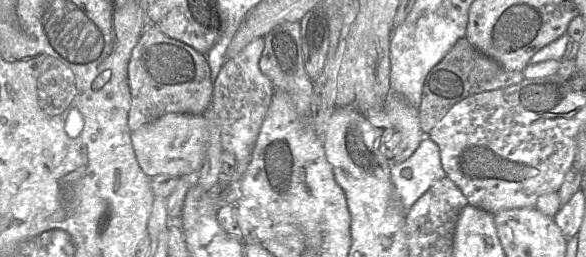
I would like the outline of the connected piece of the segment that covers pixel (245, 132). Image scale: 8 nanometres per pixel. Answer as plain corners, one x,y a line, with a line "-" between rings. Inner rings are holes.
263,37
251,41
234,57
224,61
213,85
210,107
218,118
222,147
236,156
240,172
237,183
251,161
254,146
274,93
273,85
259,66
263,50

